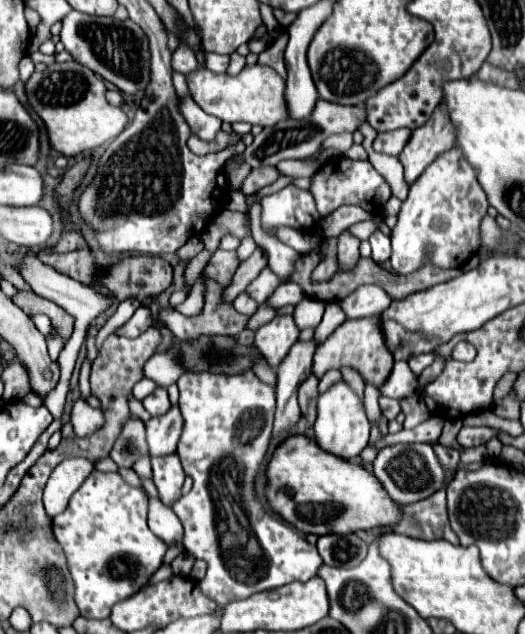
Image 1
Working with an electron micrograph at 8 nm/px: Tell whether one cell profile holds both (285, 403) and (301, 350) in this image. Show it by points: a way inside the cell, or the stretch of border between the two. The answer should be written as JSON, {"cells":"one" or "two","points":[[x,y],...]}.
{"cells":"one","points":[[289,375]]}

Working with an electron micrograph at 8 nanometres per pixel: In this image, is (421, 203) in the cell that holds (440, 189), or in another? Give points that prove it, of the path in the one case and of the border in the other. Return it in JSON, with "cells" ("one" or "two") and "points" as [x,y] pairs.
{"cells":"one","points":[[431,183]]}

